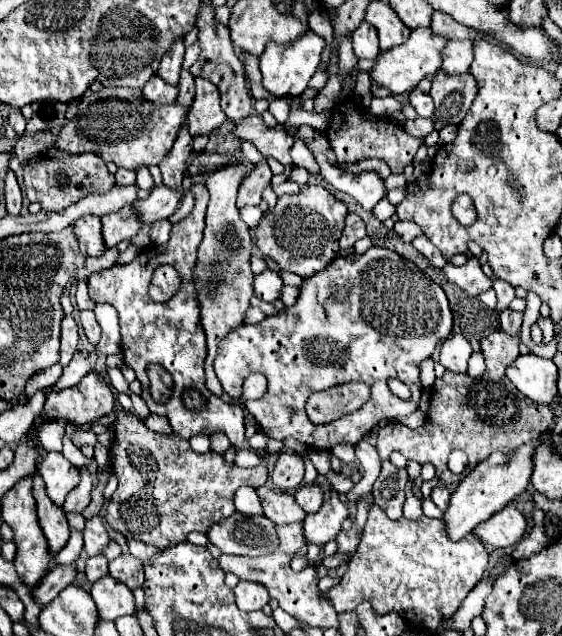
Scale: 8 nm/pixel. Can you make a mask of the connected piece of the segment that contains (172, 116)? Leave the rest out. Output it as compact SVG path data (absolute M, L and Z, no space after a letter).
M104 88L100 92L86 90L78 102L78 114L56 136L52 148L70 154L94 152L104 162L114 162L120 168L138 170L146 164L158 164L172 148L188 110L176 104L156 106L144 102L140 90L134 88Z

